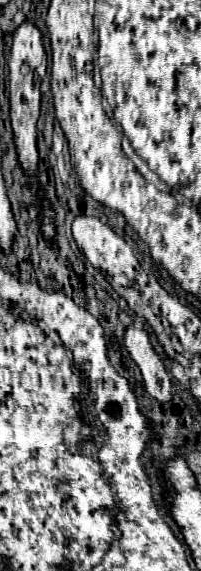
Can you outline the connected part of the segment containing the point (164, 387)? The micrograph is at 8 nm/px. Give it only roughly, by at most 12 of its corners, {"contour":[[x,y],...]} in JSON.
{"contour":[[127,326],[125,348],[141,368],[147,392],[173,397],[171,375],[147,332]]}

